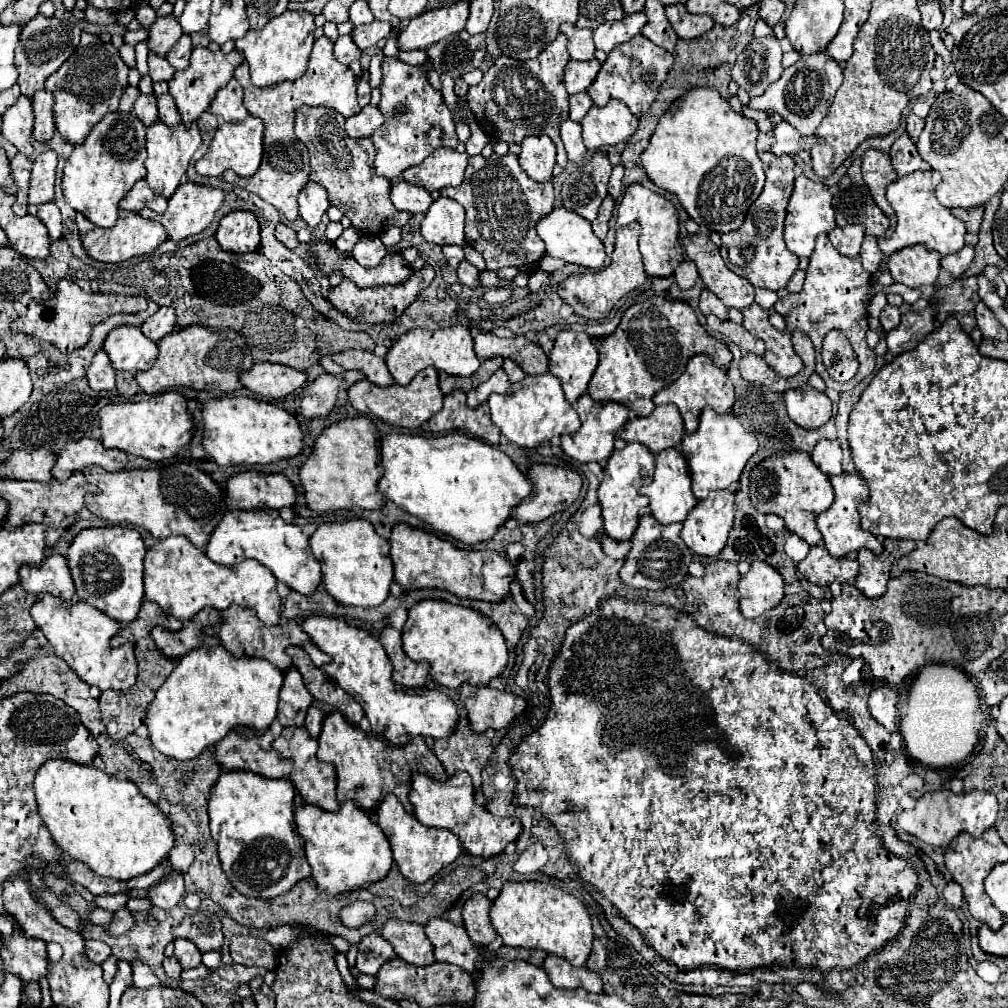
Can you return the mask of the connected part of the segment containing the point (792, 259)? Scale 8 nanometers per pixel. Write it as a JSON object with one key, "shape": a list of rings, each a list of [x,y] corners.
{"shape":[[[759,152],[759,158],[765,166],[765,188],[757,202],[753,202],[743,226],[739,230],[733,230],[729,234],[723,234],[723,246],[721,256],[731,266],[739,266],[741,276],[745,276],[755,288],[769,288],[779,290],[785,288],[789,278],[799,266],[799,258],[795,254],[789,254],[785,242],[783,242],[783,220],[787,214],[787,202],[793,192],[795,182],[795,162],[791,156],[775,156],[771,152]]]}

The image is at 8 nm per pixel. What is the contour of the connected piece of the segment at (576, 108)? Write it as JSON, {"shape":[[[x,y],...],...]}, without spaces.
{"shape":[[[587,92],[571,96],[571,114],[569,114],[569,118],[581,122],[581,118],[591,110],[591,106],[593,106],[593,102],[591,102]]]}

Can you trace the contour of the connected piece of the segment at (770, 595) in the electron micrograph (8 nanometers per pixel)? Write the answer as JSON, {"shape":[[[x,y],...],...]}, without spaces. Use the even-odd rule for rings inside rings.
{"shape":[[[753,562],[751,570],[739,580],[741,614],[757,618],[775,608],[783,598],[783,578],[767,562]]]}

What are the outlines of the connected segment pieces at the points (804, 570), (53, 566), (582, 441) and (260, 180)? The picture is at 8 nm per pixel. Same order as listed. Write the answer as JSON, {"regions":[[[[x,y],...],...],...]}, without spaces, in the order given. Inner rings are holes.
{"regions":[[[[811,546],[809,556],[797,568],[807,582],[817,586],[829,586],[831,582],[853,584],[859,572],[859,564],[853,558],[833,558],[825,546]]],[[[59,554],[47,556],[39,566],[23,566],[19,570],[19,578],[21,578],[23,590],[35,596],[49,592],[57,598],[63,598],[65,602],[73,600],[75,596],[75,586],[69,574],[69,564]]],[[[589,394],[577,400],[577,414],[581,418],[581,428],[575,434],[561,436],[561,448],[567,456],[577,462],[605,462],[613,452],[613,440],[617,430],[627,422],[629,410],[617,402],[595,402]]],[[[323,36],[315,40],[315,46],[309,58],[309,68],[297,80],[281,82],[269,88],[255,88],[249,80],[249,66],[245,62],[235,70],[235,78],[243,88],[244,105],[247,106],[249,114],[261,118],[265,124],[265,136],[263,136],[265,150],[263,150],[263,162],[257,174],[249,178],[241,178],[237,174],[231,174],[231,170],[227,170],[223,174],[223,180],[235,186],[241,186],[243,190],[249,190],[251,194],[257,194],[265,202],[273,204],[289,222],[293,222],[299,214],[297,196],[303,190],[305,182],[309,182],[309,150],[293,132],[295,110],[299,106],[311,106],[311,96],[315,96],[315,106],[333,108],[345,118],[357,114],[361,108],[357,104],[357,110],[355,110],[355,74],[351,72],[349,66],[343,66],[333,58],[333,44],[329,42],[327,36]]]]}

